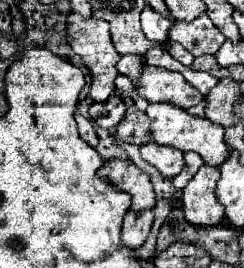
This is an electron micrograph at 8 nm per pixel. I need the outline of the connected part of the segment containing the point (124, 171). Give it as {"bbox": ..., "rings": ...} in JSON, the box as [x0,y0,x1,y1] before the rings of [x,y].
{"bbox":[98,158,156,212],"rings":[[[118,158],[106,160],[98,170],[98,176],[108,178],[112,184],[120,186],[120,190],[126,190],[132,196],[130,210],[142,212],[154,208],[156,194],[152,190],[152,182],[148,174],[144,174],[134,162],[118,160]]]}

